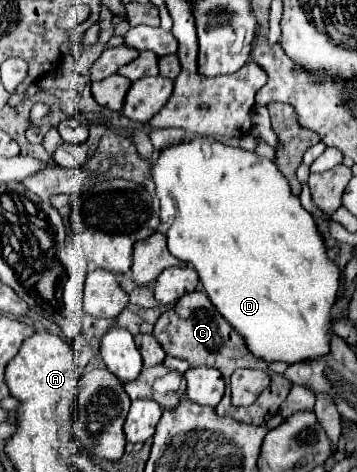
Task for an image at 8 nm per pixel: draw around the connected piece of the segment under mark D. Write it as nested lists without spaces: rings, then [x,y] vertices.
[[[196,136],[192,140],[186,140],[186,142],[180,142],[180,144],[174,144],[174,146],[168,146],[166,150],[162,150],[158,160],[152,162],[152,180],[156,184],[156,196],[160,198],[160,220],[170,226],[168,234],[166,234],[168,250],[178,260],[188,262],[198,272],[198,278],[200,278],[210,302],[218,308],[218,312],[226,318],[226,322],[246,340],[246,348],[250,350],[252,356],[264,360],[266,364],[270,364],[270,362],[294,364],[294,362],[306,362],[312,358],[320,358],[320,356],[326,356],[326,352],[330,352],[330,340],[332,340],[330,336],[334,334],[332,306],[338,298],[340,268],[334,260],[328,258],[324,238],[320,236],[312,214],[306,212],[300,204],[300,198],[290,192],[286,178],[282,176],[282,172],[276,168],[276,164],[272,160],[258,158],[254,152],[248,152],[242,148],[220,144],[212,136]]]

